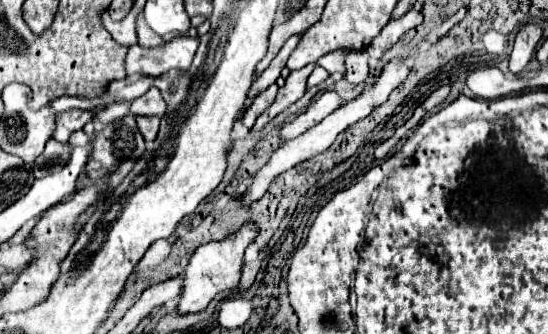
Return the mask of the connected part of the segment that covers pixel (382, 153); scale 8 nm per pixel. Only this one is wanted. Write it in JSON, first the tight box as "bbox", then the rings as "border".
{"bbox":[374,129,404,159],"border":[[[400,129],[390,137],[390,139],[386,139],[384,143],[380,143],[378,147],[376,147],[376,151],[374,151],[374,155],[376,155],[376,159],[384,159],[394,147],[396,147],[396,143],[400,141],[400,135],[404,135]]]}

